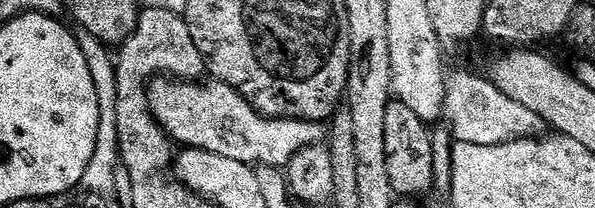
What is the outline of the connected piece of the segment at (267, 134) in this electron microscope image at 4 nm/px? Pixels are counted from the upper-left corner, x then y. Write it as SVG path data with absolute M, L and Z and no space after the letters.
M156 78L147 85L147 110L176 145L209 150L213 154L237 158L237 162L245 162L252 166L283 170L302 148L324 143L325 128L322 123L314 120L271 120L268 116L261 115L243 95L228 84L203 83Z

